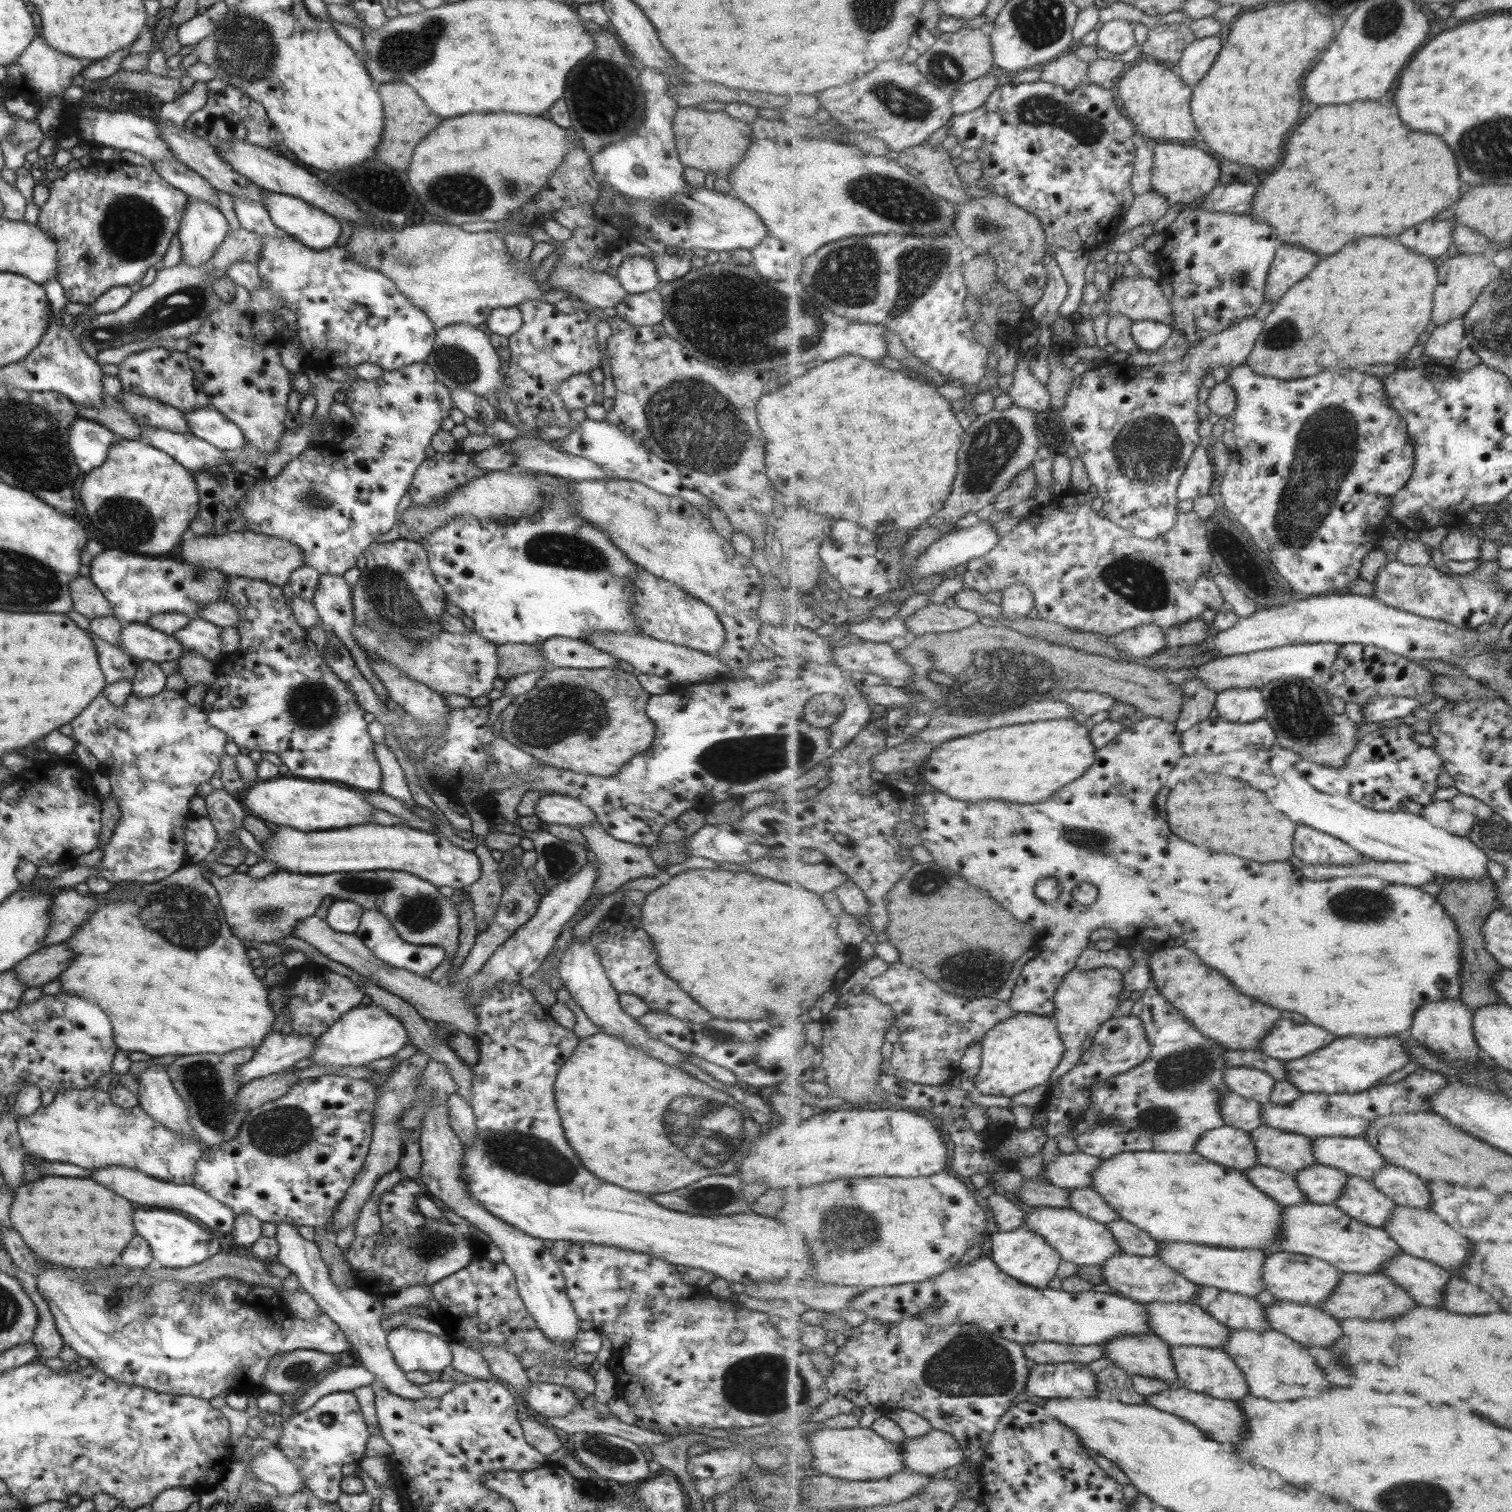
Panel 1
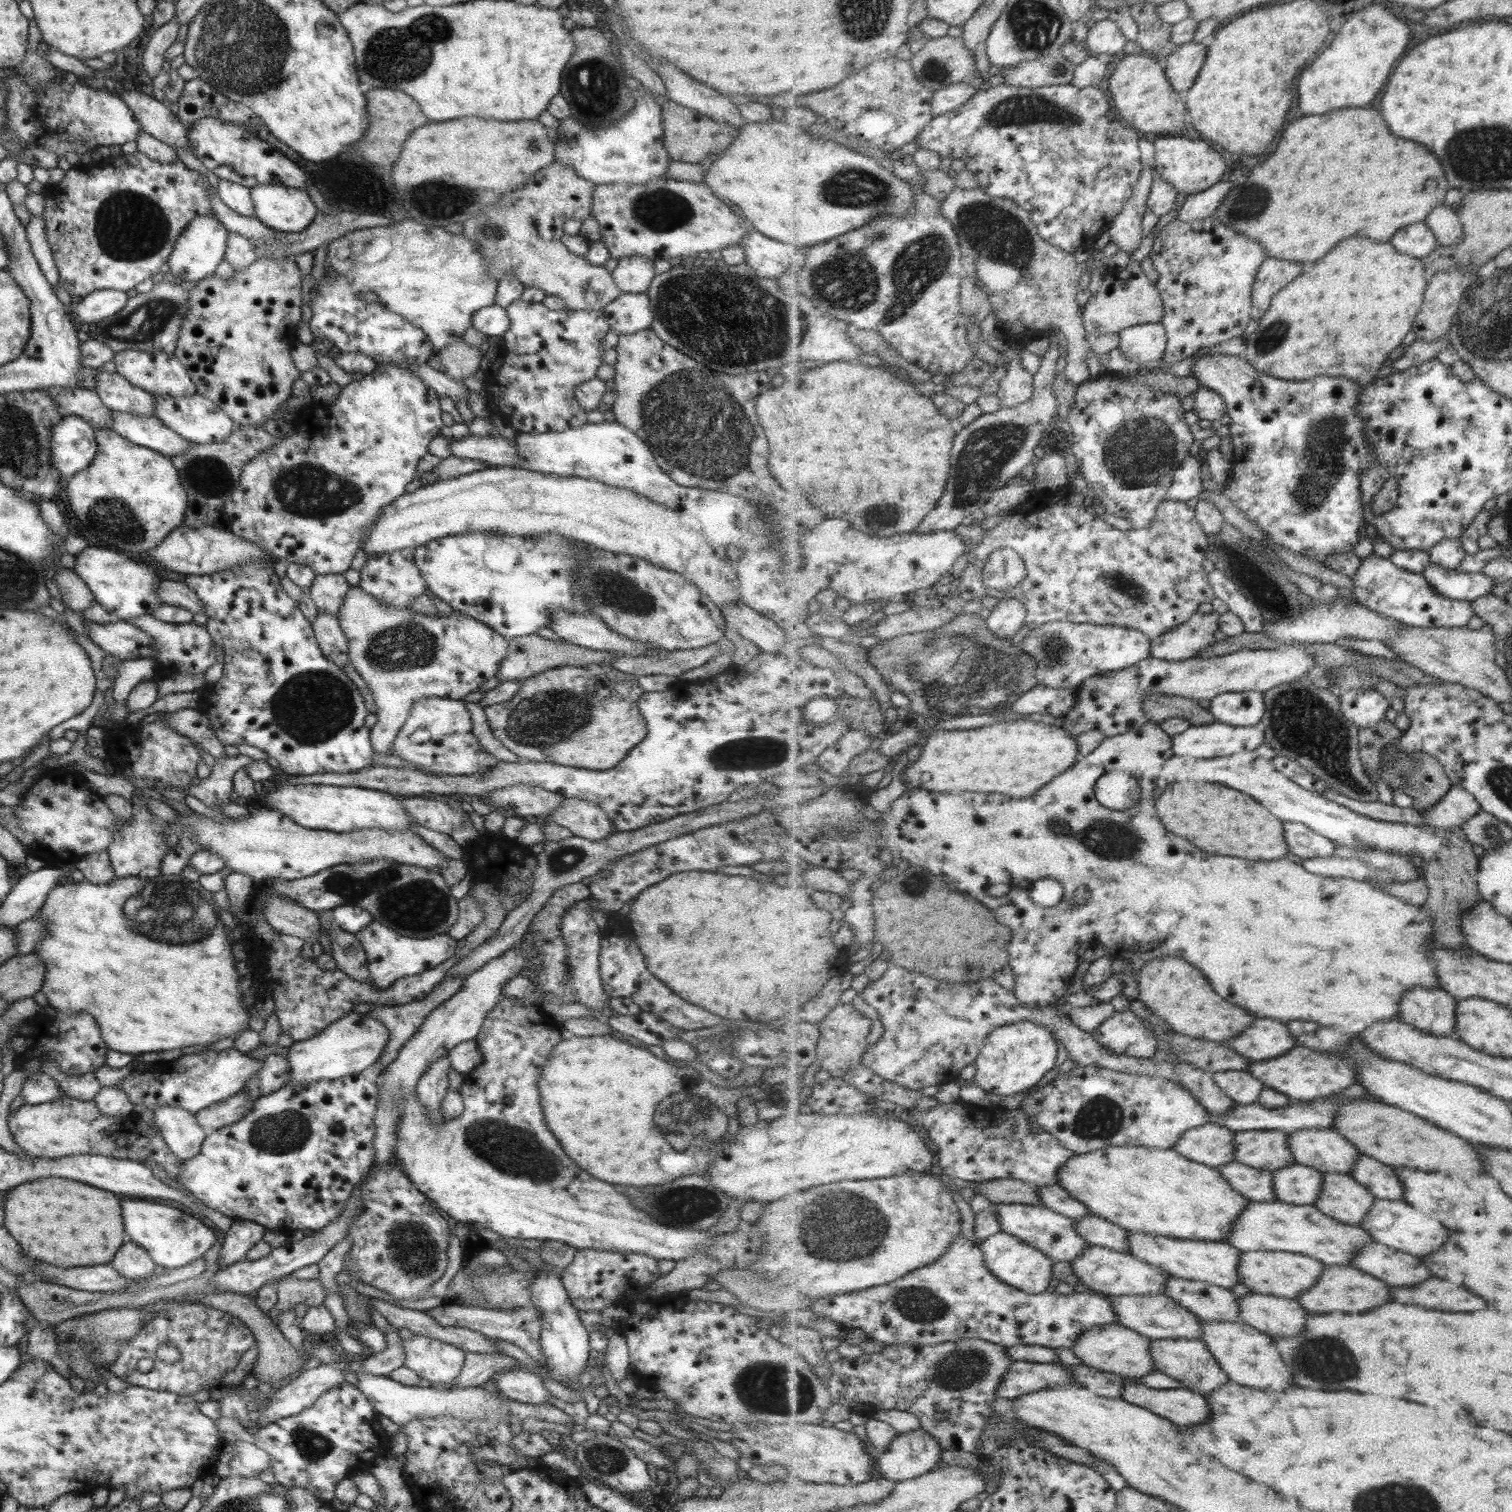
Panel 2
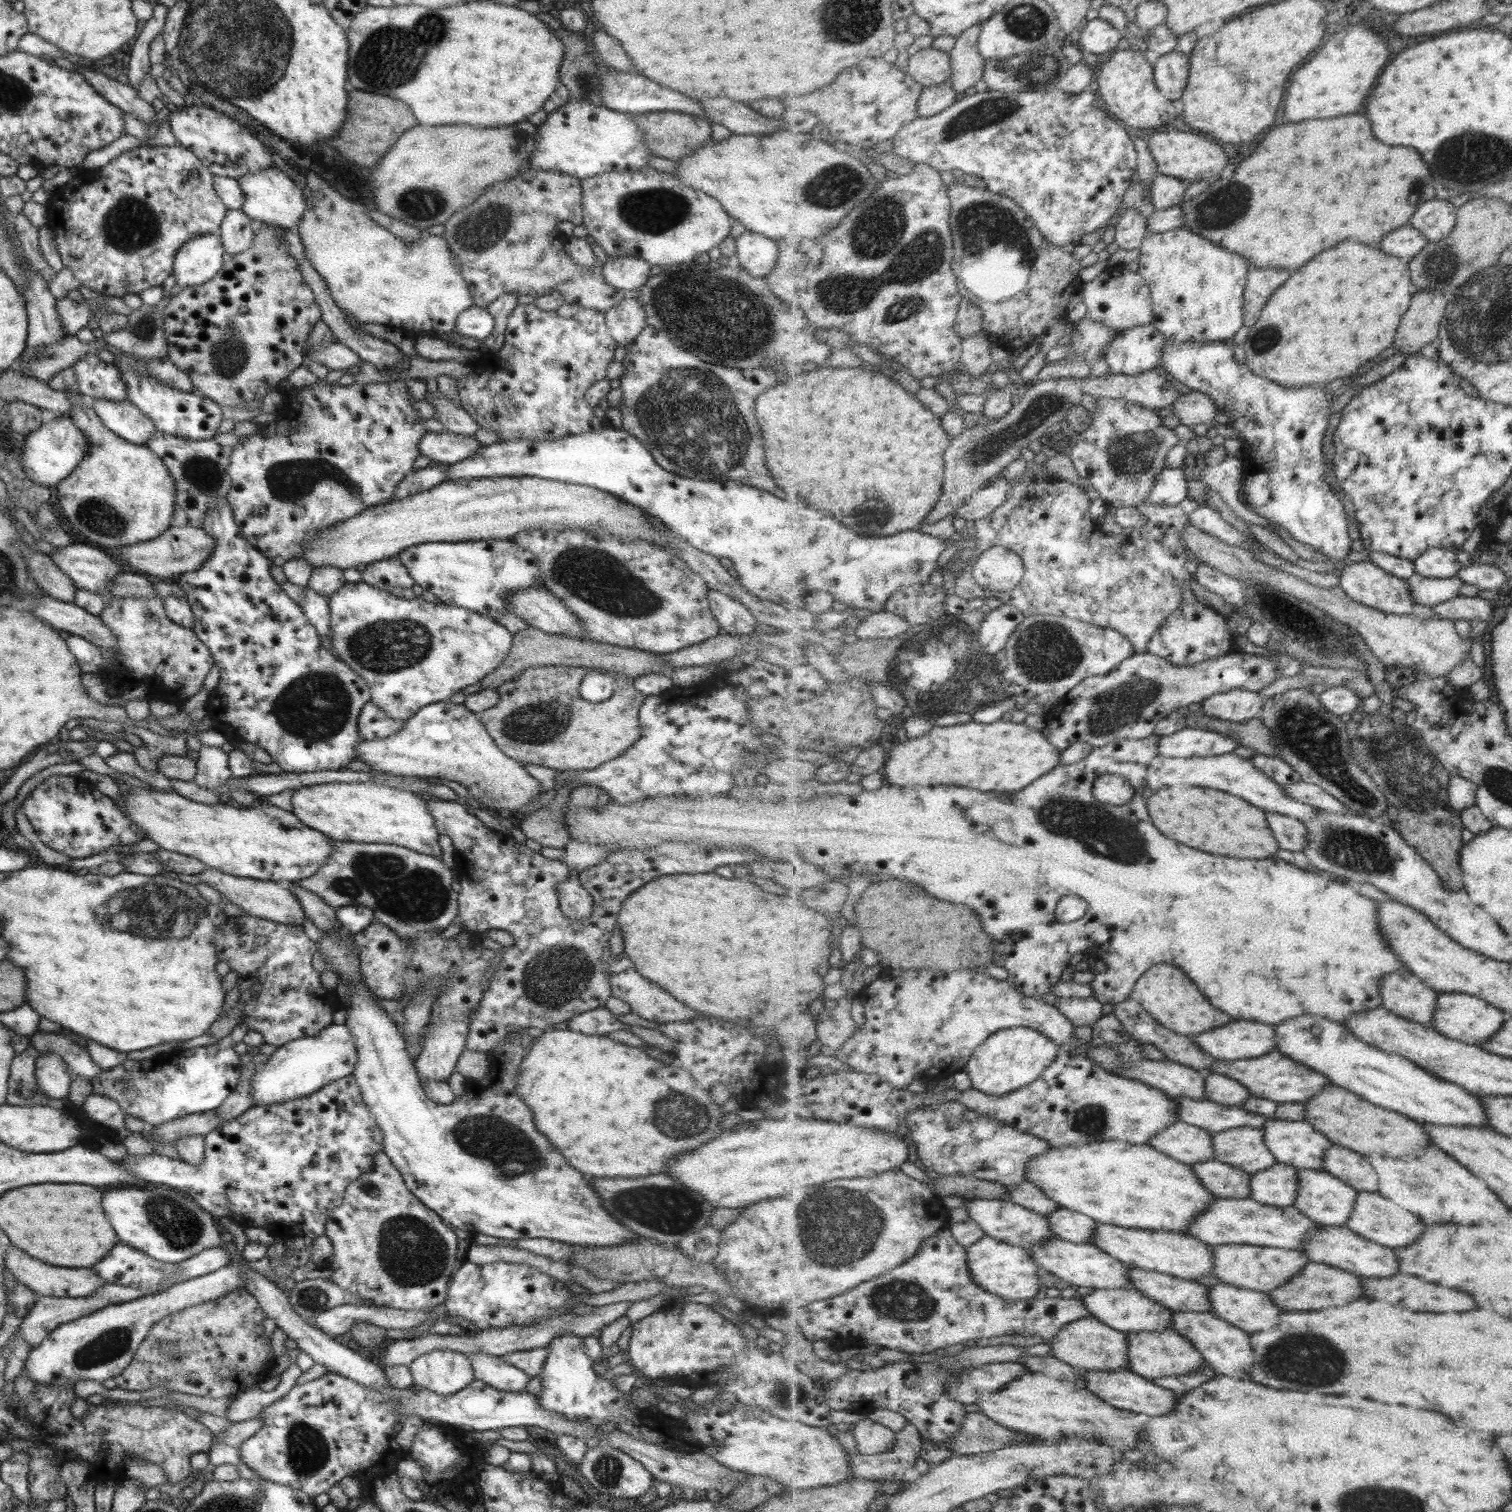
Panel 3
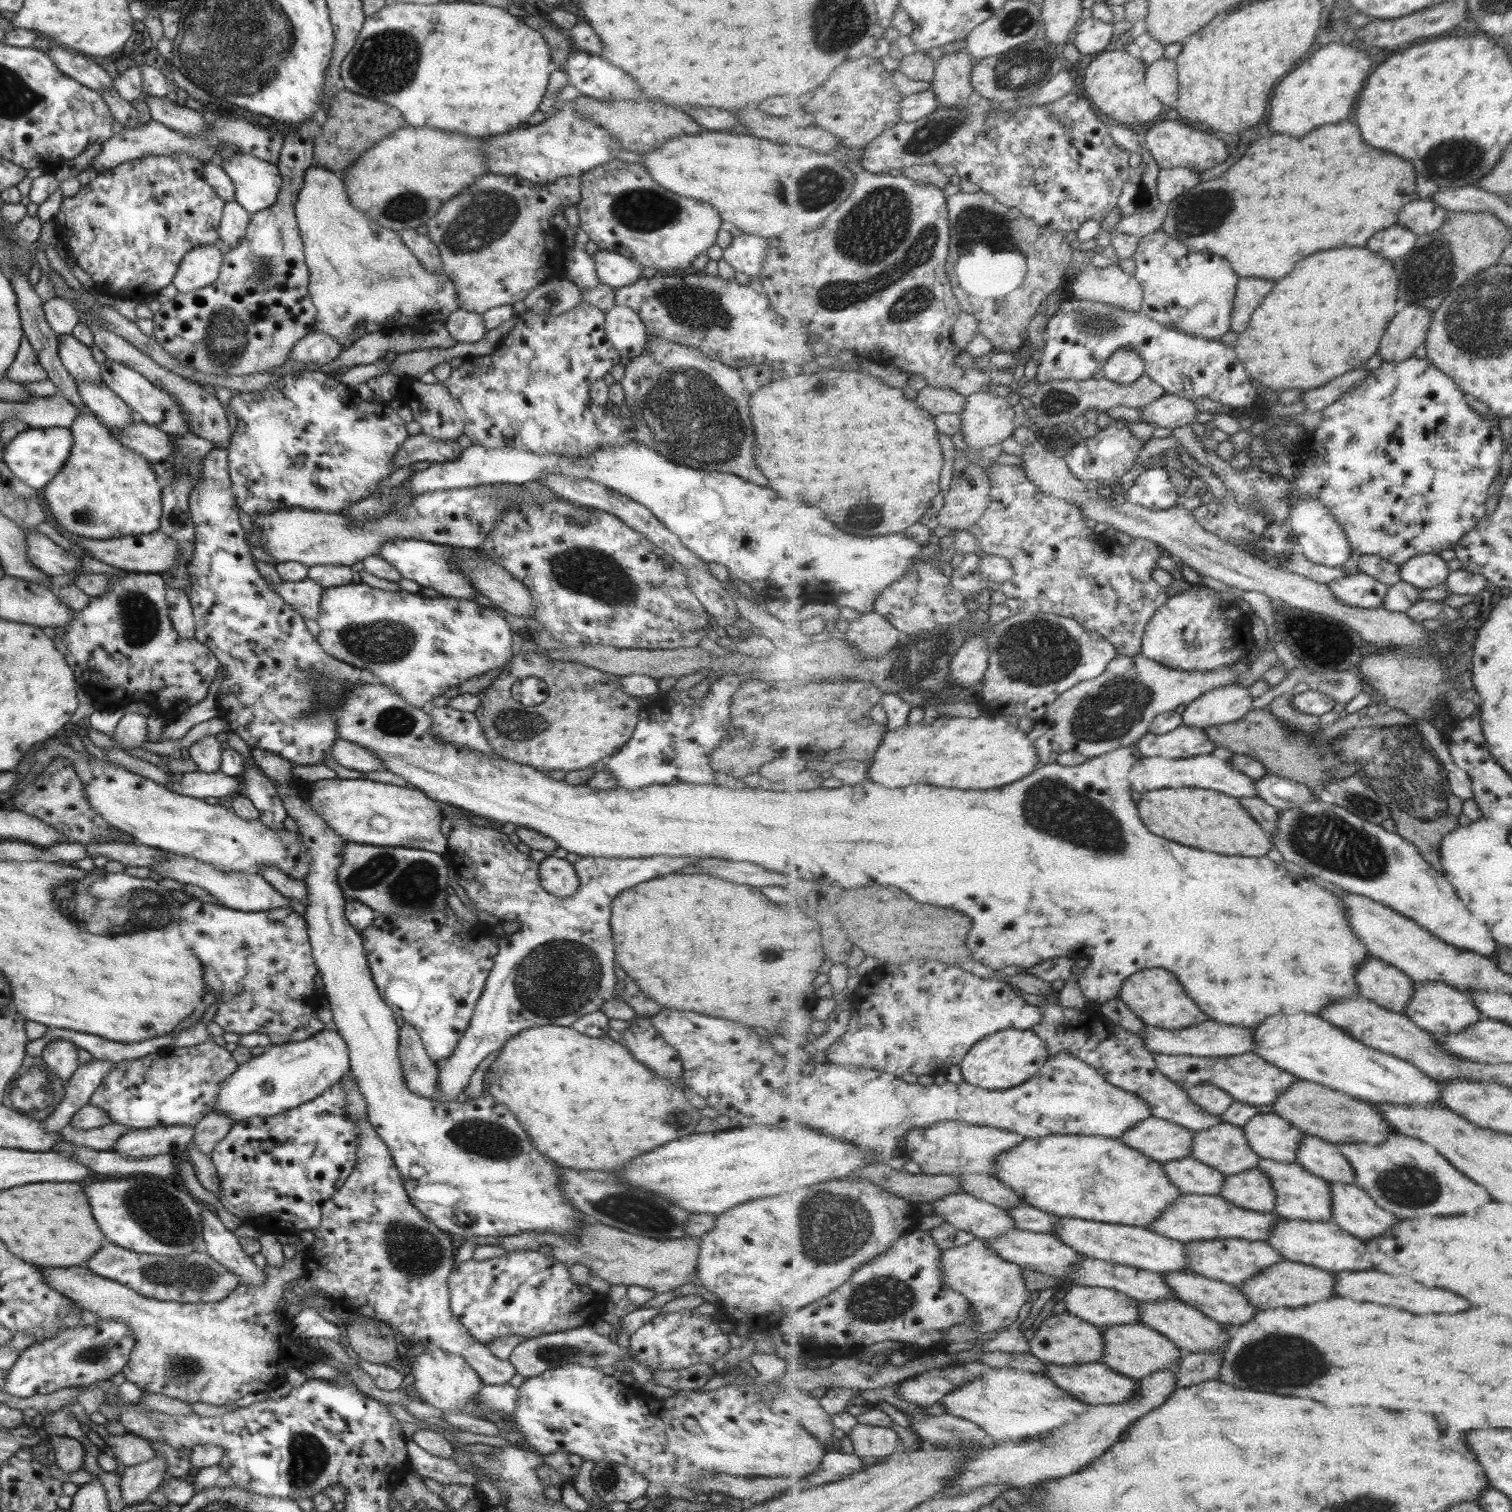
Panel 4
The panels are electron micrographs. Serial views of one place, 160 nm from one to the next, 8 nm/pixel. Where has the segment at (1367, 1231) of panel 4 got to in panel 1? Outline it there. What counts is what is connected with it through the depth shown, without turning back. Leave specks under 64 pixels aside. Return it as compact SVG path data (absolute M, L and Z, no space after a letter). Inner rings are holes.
M1399 1205L1390 1216L1390 1220L1382 1227L1394 1237L1406 1254L1438 1263L1440 1267L1446 1268L1448 1271L1453 1268L1461 1268L1473 1250L1471 1240L1465 1238L1466 1235L1457 1232L1446 1219L1441 1218L1432 1209Z

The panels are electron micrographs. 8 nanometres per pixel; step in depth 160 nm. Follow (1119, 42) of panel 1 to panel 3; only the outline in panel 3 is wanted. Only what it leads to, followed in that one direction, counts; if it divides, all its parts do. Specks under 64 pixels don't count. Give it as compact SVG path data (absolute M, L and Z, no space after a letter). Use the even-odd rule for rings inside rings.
M1098 16L1088 21L1081 29L1077 43L1083 50L1097 55L1105 54L1109 50L1114 51L1121 38L1122 31Z

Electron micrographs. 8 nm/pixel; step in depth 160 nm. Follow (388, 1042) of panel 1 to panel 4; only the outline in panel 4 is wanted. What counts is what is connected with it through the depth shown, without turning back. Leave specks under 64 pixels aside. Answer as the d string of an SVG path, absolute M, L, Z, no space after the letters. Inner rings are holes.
M326 1026L305 1040L282 1045L270 1045L259 1056L251 1057L242 1064L238 1064L237 1068L229 1076L226 1076L222 1083L217 1085L211 1112L227 1115L233 1125L249 1121L251 1118L273 1117L319 1096L329 1086L337 1083L338 1078L349 1068L345 1042L335 1029L327 1029Z

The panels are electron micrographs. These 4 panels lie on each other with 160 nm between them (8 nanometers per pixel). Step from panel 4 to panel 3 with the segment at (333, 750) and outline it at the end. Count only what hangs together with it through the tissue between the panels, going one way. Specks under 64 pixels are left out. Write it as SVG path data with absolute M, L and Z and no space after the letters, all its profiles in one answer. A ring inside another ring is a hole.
M449 700L435 702L423 706L404 721L404 727L387 738L375 738L359 741L354 748L354 756L361 762L366 762L371 770L382 771L395 777L438 778L455 781L469 790L469 796L478 800L486 808L493 810L508 810L515 813L523 804L539 792L540 785L512 758L505 756L493 739L487 734L485 727L473 713L463 707L463 704L452 704Z

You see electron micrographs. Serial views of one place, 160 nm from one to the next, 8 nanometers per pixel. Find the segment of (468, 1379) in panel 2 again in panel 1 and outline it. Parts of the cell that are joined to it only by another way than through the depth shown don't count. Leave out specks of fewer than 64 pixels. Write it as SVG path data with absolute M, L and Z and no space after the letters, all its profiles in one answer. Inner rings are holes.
M284 1222L277 1224L274 1239L278 1245L278 1252L275 1257L277 1262L283 1264L296 1276L298 1286L311 1296L320 1308L320 1312L324 1312L327 1318L338 1326L351 1348L355 1348L359 1357L359 1364L371 1371L376 1376L376 1380L379 1380L381 1386L389 1394L409 1400L436 1398L453 1389L459 1382L463 1382L458 1379L453 1381L445 1376L441 1376L439 1379L427 1384L421 1383L417 1385L409 1382L404 1377L404 1372L399 1370L399 1367L394 1363L393 1355L388 1349L387 1331L383 1330L380 1325L383 1310L381 1301L377 1300L372 1294L362 1291L357 1286L349 1289L335 1286L328 1275L325 1263L320 1258L318 1245L313 1241L308 1242L308 1240L298 1235L297 1226L289 1223L285 1224Z

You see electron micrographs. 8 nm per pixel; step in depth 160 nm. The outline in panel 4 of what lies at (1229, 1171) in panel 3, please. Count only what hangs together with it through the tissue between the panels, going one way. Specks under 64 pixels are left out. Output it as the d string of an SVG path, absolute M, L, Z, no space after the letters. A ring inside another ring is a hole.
M1194 1157L1164 1161L1167 1177L1184 1194L1219 1195L1226 1189L1227 1178L1222 1171Z

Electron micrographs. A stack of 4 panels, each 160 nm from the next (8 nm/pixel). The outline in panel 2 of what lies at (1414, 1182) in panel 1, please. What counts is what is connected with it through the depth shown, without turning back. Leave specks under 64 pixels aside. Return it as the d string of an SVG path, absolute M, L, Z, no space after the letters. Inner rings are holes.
M1363 1155L1351 1170L1350 1176L1357 1179L1362 1186L1374 1192L1377 1199L1403 1201L1407 1187L1397 1175L1395 1167Z

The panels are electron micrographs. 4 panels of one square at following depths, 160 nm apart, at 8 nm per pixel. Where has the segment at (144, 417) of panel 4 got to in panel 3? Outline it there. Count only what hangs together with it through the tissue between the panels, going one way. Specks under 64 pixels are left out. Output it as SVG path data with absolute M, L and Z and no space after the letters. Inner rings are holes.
M120 370L128 401L136 406L153 423L154 430L189 441L208 440L217 435L217 424L222 420L221 411L211 399L168 387L153 377L140 375L132 370Z

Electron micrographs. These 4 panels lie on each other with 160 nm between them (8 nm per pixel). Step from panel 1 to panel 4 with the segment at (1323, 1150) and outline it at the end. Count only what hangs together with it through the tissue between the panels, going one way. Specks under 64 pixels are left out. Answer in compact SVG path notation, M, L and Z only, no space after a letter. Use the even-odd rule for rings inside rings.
M1276 1113L1259 1114L1243 1127L1247 1141L1262 1158L1298 1162L1299 1148L1307 1134Z

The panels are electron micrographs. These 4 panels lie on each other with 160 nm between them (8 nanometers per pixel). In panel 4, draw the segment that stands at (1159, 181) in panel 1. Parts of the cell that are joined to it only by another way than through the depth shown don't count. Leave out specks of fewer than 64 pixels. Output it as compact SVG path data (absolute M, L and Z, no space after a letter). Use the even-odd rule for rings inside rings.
M1179 120L1159 122L1143 132L1143 141L1158 163L1160 169L1187 168L1202 173L1223 164L1229 158L1229 150L1217 136L1197 129L1191 123L1185 125Z

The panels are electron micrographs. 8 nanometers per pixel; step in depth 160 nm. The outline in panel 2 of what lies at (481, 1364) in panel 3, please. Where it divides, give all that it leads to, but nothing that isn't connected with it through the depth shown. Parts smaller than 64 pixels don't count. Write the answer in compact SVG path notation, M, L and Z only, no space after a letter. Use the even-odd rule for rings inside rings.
M510 1369L508 1372L497 1373L490 1381L499 1389L503 1397L523 1404L549 1403L551 1395L542 1385L541 1378L524 1369Z

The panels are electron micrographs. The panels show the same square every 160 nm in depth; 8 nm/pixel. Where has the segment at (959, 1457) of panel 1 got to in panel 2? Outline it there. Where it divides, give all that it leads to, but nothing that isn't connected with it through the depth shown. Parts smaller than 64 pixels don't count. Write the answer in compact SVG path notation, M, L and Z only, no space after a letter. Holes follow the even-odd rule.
M921 1427L895 1437L890 1449L879 1456L877 1469L882 1478L911 1480L941 1466L944 1452L940 1441Z

